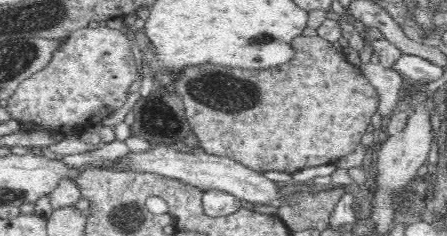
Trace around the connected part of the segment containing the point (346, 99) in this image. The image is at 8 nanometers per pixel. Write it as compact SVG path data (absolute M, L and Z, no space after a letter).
M296 34L289 39L289 46L292 55L286 62L264 69L214 62L165 69L167 83L181 97L184 119L205 152L228 156L259 172L292 174L305 167L334 163L360 146L360 137L378 107L377 95L370 82L320 36Z

